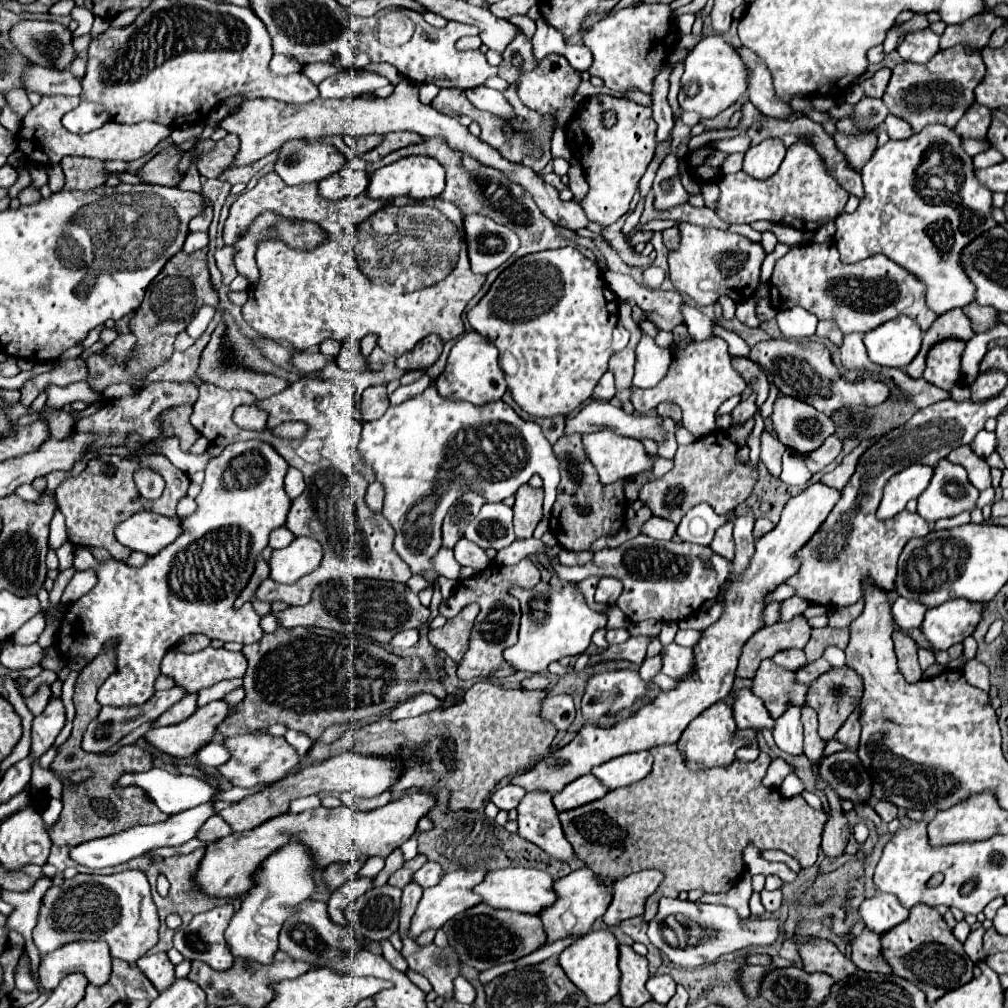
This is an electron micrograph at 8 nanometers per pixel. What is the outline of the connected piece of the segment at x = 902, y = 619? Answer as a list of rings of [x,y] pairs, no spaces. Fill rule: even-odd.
[[[897,598],[891,606],[891,614],[893,614],[895,624],[905,630],[919,628],[927,610],[929,608],[925,608],[925,604],[917,604],[915,600],[905,600],[905,598]]]

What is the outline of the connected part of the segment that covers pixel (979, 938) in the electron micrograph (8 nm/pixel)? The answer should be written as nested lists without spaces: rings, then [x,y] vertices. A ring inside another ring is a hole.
[[[977,928],[965,940],[965,954],[973,960],[973,964],[987,958],[987,954],[983,952],[983,934],[985,934],[985,928]]]

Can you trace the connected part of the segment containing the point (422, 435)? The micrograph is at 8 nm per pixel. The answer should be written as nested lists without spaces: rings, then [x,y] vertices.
[[[429,386],[423,394],[413,396],[413,398],[405,400],[399,406],[391,406],[379,420],[363,424],[363,438],[359,442],[359,454],[365,460],[365,464],[375,470],[377,480],[383,482],[383,486],[385,486],[383,516],[387,518],[387,522],[395,530],[393,548],[405,560],[405,564],[409,564],[411,574],[421,576],[427,582],[437,582],[437,578],[439,578],[439,574],[431,566],[431,558],[441,548],[441,522],[443,522],[449,506],[461,496],[465,486],[469,488],[469,484],[471,484],[471,480],[465,478],[465,476],[449,474],[449,460],[453,458],[453,446],[449,446],[449,442],[455,442],[453,438],[457,436],[457,432],[461,432],[465,428],[481,428],[485,424],[509,424],[511,428],[515,428],[515,432],[521,436],[521,442],[523,442],[523,448],[525,448],[525,460],[521,464],[517,464],[517,468],[513,468],[513,472],[509,476],[501,476],[499,480],[497,478],[495,480],[487,478],[487,480],[483,480],[483,486],[479,482],[479,488],[483,490],[483,496],[487,498],[487,502],[501,502],[507,496],[511,496],[511,488],[515,488],[515,472],[535,472],[543,478],[543,518],[549,520],[550,524],[550,513],[556,500],[559,484],[559,460],[553,454],[551,444],[543,436],[541,428],[535,422],[521,420],[515,414],[515,410],[511,406],[507,406],[505,402],[499,400],[499,402],[491,402],[491,404],[485,404],[485,406],[473,406],[469,402],[451,402],[451,400],[445,400],[445,398],[441,400],[435,386]]]

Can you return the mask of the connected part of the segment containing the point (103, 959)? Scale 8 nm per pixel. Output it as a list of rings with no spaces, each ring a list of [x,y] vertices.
[[[69,942],[51,954],[45,954],[39,964],[39,980],[47,990],[57,988],[63,976],[85,972],[87,980],[101,986],[111,976],[111,956],[105,942]]]

